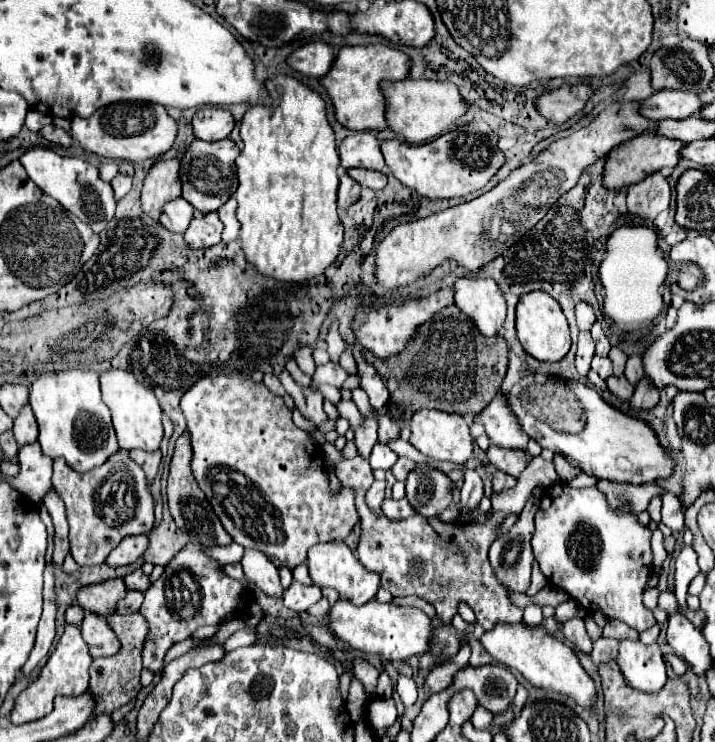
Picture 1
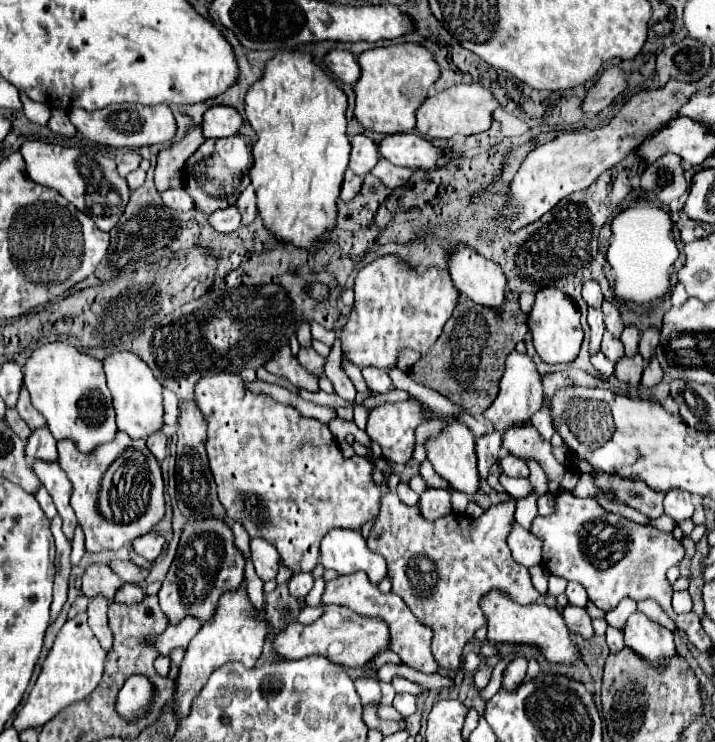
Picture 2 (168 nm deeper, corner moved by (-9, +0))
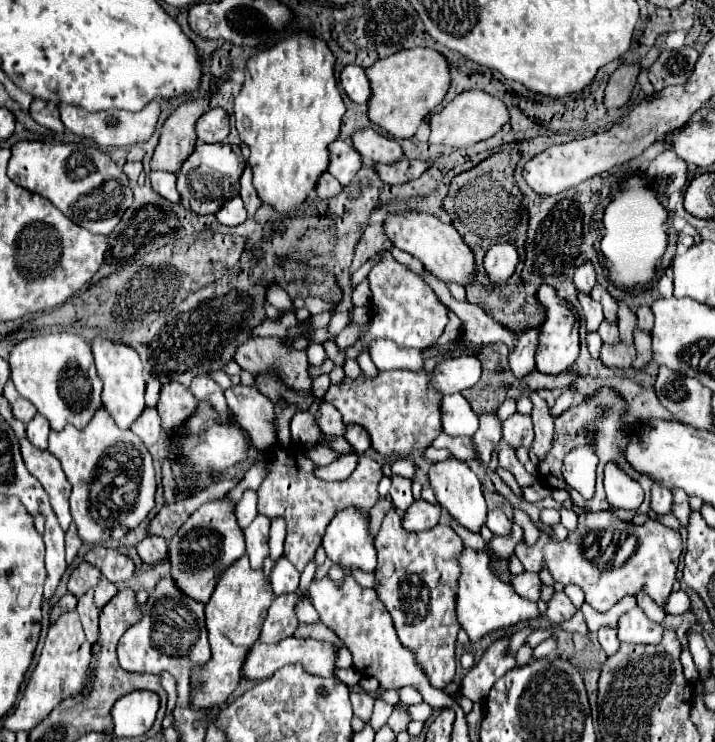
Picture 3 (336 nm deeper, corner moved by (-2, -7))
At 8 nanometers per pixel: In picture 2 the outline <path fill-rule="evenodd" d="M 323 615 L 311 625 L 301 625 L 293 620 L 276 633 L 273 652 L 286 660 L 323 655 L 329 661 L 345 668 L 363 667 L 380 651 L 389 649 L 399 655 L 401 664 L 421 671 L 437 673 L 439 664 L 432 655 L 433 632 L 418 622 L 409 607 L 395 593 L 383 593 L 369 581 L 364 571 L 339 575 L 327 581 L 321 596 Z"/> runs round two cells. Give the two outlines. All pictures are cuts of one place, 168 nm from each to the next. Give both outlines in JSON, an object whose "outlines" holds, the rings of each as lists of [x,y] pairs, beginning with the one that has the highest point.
{"outlines":[[[[356,571],[355,573],[339,575],[336,579],[327,581],[324,587],[323,596],[321,596],[322,606],[341,606],[347,607],[350,611],[355,611],[363,618],[376,618],[385,622],[389,628],[389,643],[387,649],[395,655],[399,655],[401,664],[421,671],[421,673],[437,673],[439,664],[432,655],[431,640],[433,632],[423,623],[418,622],[412,615],[409,607],[405,606],[405,602],[395,593],[383,593],[369,581],[364,571]]],[[[323,606],[323,615],[311,625],[301,625],[293,620],[281,632],[276,633],[273,652],[286,660],[301,659],[313,655],[323,655],[329,661],[345,668],[363,667],[380,651],[387,650],[389,628],[376,618],[363,618],[347,607]]]]}

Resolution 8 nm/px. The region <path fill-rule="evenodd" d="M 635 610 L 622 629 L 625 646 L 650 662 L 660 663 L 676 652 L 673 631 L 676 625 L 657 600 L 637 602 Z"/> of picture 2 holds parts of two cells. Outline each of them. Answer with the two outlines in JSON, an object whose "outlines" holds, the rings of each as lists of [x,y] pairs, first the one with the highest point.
{"outlines":[[[[645,599],[637,602],[638,611],[645,614],[647,618],[652,619],[655,623],[666,627],[669,631],[675,631],[676,625],[670,615],[665,612],[657,600]]],[[[635,610],[622,629],[625,646],[650,662],[660,663],[676,652],[673,632]]]]}

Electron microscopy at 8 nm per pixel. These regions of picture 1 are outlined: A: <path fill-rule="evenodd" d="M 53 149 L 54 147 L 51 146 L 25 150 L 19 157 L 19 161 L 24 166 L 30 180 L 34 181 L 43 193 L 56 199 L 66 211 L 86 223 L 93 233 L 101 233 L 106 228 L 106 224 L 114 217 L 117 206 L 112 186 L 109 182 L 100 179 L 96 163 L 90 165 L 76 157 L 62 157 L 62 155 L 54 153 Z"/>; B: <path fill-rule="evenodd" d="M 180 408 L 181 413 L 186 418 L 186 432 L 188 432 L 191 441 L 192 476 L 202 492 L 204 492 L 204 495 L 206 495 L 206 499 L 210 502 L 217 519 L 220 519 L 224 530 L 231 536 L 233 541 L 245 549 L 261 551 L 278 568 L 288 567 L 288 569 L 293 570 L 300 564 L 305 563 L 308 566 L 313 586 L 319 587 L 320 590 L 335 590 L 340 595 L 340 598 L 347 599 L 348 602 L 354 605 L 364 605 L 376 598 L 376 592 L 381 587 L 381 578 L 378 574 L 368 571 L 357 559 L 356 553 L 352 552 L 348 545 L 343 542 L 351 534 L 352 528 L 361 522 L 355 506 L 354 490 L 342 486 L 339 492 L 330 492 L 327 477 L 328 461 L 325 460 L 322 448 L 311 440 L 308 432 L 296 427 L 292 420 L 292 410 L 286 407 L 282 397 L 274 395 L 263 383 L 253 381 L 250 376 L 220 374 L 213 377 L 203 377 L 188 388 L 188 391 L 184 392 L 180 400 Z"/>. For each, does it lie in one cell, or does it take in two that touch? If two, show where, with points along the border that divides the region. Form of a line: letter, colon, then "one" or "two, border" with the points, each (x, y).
A: one
B: two, border (342, 542), (340, 540), (331, 540), (316, 543), (307, 551), (305, 562)

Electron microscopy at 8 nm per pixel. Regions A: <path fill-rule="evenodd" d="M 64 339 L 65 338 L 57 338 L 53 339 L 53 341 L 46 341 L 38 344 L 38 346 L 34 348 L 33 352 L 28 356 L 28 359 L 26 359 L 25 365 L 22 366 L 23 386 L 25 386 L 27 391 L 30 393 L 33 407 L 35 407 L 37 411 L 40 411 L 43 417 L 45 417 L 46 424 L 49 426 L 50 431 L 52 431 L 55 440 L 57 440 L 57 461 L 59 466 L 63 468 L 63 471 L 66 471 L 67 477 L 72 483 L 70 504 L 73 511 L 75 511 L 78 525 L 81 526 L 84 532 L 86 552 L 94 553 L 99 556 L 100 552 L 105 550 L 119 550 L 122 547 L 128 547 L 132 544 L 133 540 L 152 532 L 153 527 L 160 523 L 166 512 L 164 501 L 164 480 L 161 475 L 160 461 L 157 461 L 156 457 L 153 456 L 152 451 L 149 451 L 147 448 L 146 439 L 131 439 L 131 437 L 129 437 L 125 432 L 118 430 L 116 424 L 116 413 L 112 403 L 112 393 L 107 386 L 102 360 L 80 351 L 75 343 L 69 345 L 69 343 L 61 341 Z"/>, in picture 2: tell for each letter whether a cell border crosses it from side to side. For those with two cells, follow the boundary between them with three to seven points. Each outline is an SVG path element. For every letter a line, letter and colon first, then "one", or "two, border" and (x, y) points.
A: two, border (118, 430), (107, 442), (99, 443), (89, 451), (81, 450), (69, 438), (57, 440)

